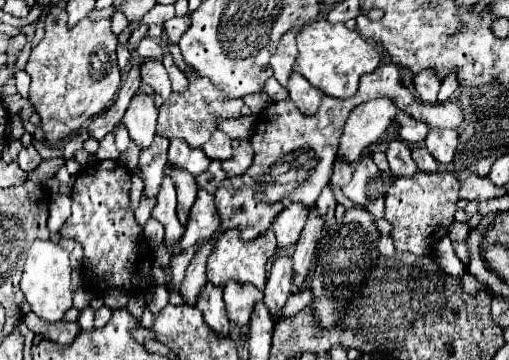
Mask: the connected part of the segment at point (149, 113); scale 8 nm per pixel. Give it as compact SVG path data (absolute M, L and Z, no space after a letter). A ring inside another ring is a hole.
M138 92L130 100L122 122L128 128L130 138L140 148L146 148L146 146L150 146L150 142L156 134L156 118L158 118L158 108L154 106L154 98L144 92Z

